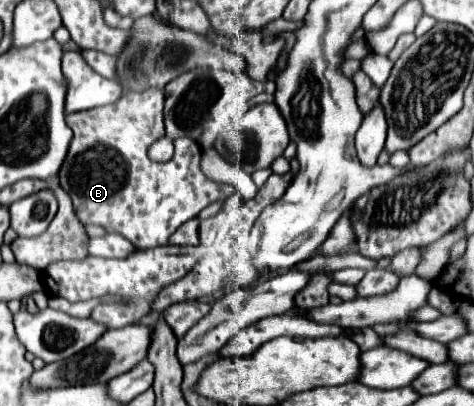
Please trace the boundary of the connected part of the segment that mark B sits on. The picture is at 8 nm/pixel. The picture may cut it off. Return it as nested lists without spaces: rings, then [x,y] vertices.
[[[144,90],[144,92],[130,92],[130,94],[122,94],[122,96],[120,96],[120,98],[118,98],[118,100],[116,100],[116,102],[114,102],[114,104],[108,104],[108,106],[100,106],[100,108],[92,108],[92,110],[86,110],[86,112],[78,112],[78,114],[68,114],[68,116],[66,116],[66,122],[68,122],[68,126],[70,126],[70,128],[72,128],[72,132],[74,132],[74,138],[72,138],[72,142],[70,142],[70,150],[68,150],[68,156],[66,156],[66,160],[64,160],[64,164],[62,164],[62,170],[60,170],[60,174],[58,174],[58,178],[60,178],[60,186],[62,186],[62,188],[64,188],[64,190],[66,190],[66,192],[68,192],[68,194],[70,194],[70,198],[72,198],[72,202],[74,202],[74,210],[76,210],[76,216],[78,216],[78,220],[80,220],[80,222],[82,222],[82,224],[96,224],[96,226],[104,226],[104,228],[106,228],[106,230],[108,230],[108,232],[114,232],[114,234],[122,234],[122,236],[124,236],[124,238],[128,238],[128,240],[130,240],[130,242],[132,242],[132,244],[134,244],[134,246],[136,246],[136,248],[154,248],[154,246],[162,246],[162,244],[166,244],[166,242],[168,242],[168,238],[170,238],[170,236],[172,236],[172,234],[174,234],[174,232],[176,232],[176,230],[178,230],[178,228],[180,228],[180,226],[182,226],[182,224],[184,224],[184,222],[188,222],[188,220],[192,220],[192,218],[196,218],[196,214],[198,214],[198,212],[200,212],[200,210],[202,210],[202,208],[206,208],[206,206],[208,206],[208,204],[212,204],[212,202],[218,202],[218,200],[224,200],[224,198],[226,198],[226,200],[228,200],[228,198],[230,198],[230,196],[232,196],[232,194],[234,194],[234,188],[232,188],[232,186],[228,186],[228,184],[226,184],[226,196],[224,196],[224,186],[220,186],[220,184],[216,184],[216,182],[212,182],[212,180],[208,180],[208,178],[206,178],[206,176],[204,176],[204,174],[202,174],[202,170],[200,170],[200,147],[201,147],[201,149],[208,149],[208,148],[202,148],[202,146],[198,146],[198,144],[196,144],[196,142],[194,142],[194,140],[190,140],[190,138],[176,138],[176,140],[174,140],[174,156],[172,156],[172,160],[168,160],[168,162],[152,162],[152,160],[150,160],[150,158],[148,158],[148,148],[150,148],[150,144],[152,144],[152,142],[156,142],[156,140],[158,140],[158,138],[162,138],[162,136],[164,136],[164,134],[166,134],[166,132],[164,132],[164,116],[162,116],[162,110],[164,110],[164,98],[162,98],[162,90]]]

